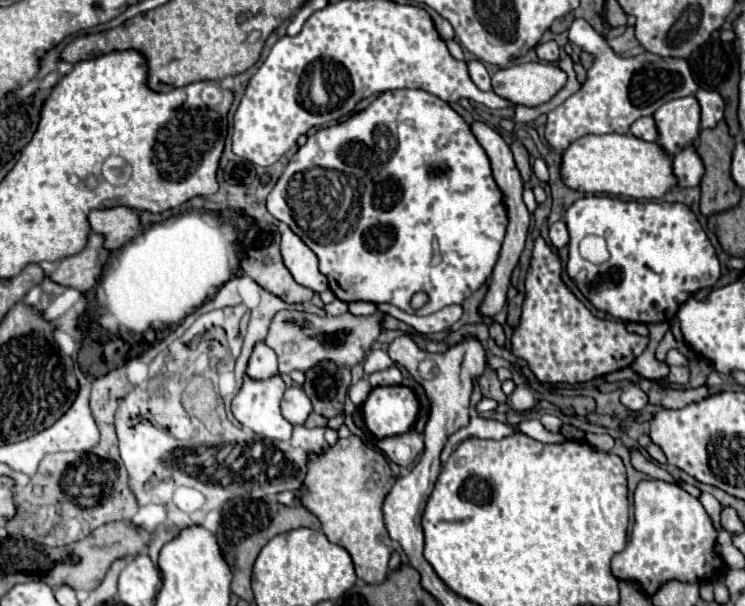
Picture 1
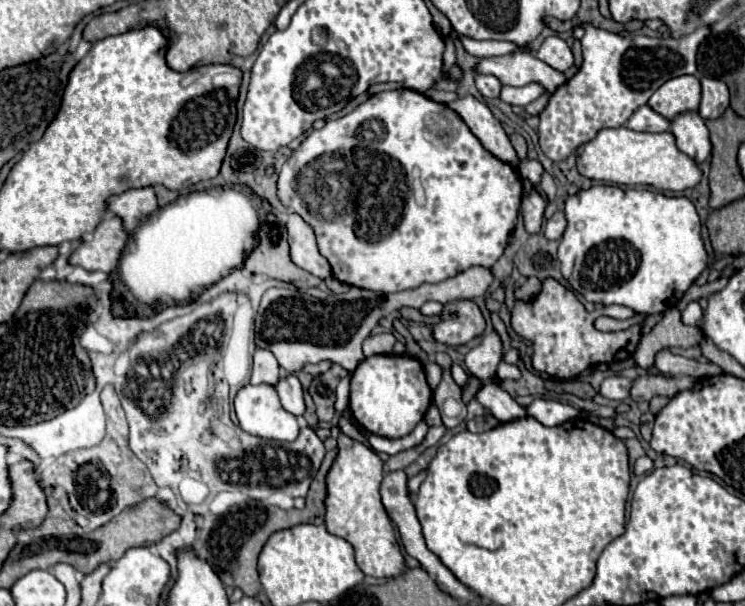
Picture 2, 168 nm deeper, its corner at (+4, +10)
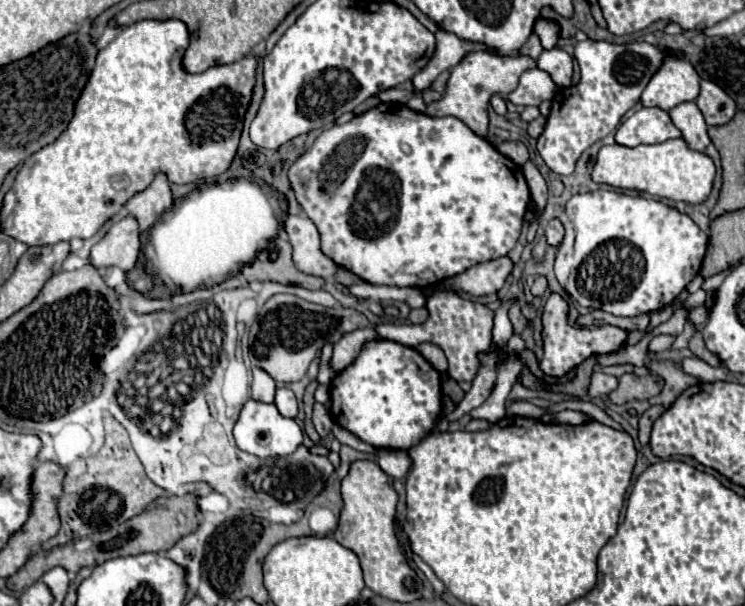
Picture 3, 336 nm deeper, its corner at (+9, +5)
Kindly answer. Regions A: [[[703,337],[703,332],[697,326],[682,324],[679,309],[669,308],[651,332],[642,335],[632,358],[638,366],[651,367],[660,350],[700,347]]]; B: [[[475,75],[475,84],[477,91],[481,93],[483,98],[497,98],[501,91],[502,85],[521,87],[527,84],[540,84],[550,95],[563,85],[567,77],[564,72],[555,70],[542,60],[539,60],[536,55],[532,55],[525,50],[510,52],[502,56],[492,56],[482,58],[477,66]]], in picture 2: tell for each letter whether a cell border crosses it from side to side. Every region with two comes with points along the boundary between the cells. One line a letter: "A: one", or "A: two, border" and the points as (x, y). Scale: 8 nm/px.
A: one
B: two, border (477, 73), (491, 74), (501, 85)

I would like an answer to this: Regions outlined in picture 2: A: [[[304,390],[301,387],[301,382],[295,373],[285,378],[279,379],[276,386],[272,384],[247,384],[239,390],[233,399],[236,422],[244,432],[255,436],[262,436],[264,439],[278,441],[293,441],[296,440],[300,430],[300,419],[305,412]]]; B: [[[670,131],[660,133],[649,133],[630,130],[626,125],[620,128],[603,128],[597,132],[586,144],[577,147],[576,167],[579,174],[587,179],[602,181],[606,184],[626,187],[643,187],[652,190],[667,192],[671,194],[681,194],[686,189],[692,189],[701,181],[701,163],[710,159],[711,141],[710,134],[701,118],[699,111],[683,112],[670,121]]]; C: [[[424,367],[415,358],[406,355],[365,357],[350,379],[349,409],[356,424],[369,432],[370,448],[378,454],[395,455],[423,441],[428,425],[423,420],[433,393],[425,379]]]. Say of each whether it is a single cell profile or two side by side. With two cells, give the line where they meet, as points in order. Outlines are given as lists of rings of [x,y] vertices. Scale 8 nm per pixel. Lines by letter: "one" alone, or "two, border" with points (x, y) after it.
A: two, border (275, 386), (274, 389), (277, 392), (279, 403), (299, 419)
B: two, border (670, 130), (674, 137), (675, 145), (698, 165)
C: two, border (422, 419), (410, 431), (400, 437), (384, 437), (372, 432), (369, 434)

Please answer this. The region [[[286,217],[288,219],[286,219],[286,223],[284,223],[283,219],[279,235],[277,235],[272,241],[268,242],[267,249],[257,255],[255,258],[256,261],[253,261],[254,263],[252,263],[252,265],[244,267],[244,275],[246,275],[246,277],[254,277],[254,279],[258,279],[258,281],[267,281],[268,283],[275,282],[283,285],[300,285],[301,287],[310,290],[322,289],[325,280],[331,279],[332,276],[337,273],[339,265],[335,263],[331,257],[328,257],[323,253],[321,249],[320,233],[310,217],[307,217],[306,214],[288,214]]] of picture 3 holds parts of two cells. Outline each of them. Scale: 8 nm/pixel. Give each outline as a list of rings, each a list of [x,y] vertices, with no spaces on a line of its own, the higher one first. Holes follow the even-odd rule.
[[[306,214],[286,215],[281,228],[287,233],[293,247],[293,260],[296,268],[307,275],[331,279],[339,265],[326,256],[321,249],[320,233],[314,222]]]
[[[280,228],[279,235],[268,242],[268,247],[255,258],[252,265],[244,267],[246,277],[254,277],[258,281],[281,283],[283,285],[300,285],[305,289],[322,289],[323,277],[302,273],[293,260],[293,247],[285,230]]]

